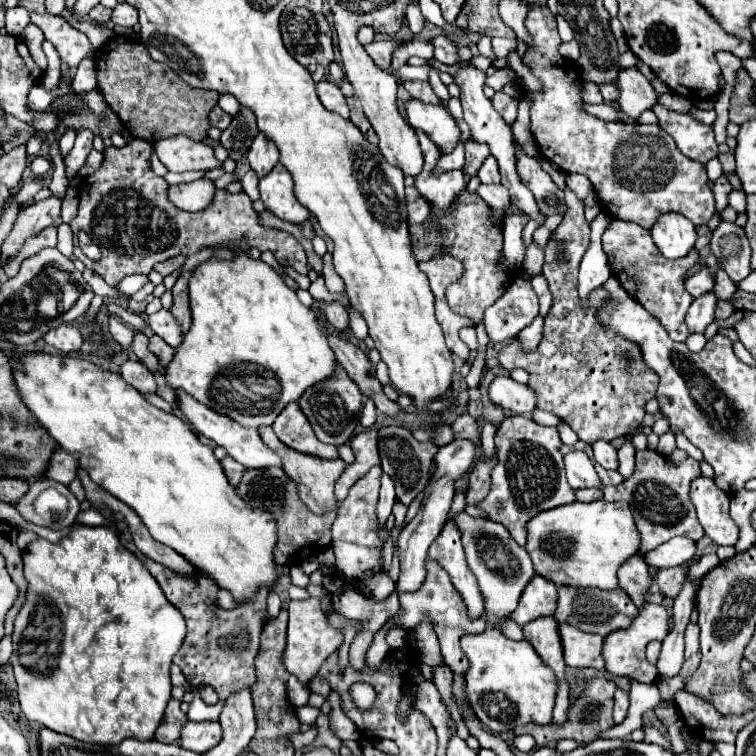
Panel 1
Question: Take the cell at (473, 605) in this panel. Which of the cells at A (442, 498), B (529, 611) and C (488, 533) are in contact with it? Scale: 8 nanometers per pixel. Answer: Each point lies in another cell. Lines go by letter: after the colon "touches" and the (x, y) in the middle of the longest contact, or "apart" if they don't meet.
A: touches (435, 539)
B: apart
C: touches (469, 566)

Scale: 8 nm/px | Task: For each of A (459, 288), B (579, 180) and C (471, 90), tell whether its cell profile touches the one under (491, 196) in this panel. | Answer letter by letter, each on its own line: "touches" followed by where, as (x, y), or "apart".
A: touches (484, 202)
B: apart
C: touches (509, 195)

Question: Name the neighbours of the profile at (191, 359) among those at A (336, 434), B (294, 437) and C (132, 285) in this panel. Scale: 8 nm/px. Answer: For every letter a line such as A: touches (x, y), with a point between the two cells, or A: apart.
A: touches (318, 382)
B: touches (282, 410)
C: apart

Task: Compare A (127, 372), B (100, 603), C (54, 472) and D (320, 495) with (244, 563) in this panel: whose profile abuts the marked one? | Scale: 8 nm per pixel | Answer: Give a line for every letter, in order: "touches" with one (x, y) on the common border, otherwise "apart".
A: touches (130, 384)
B: apart
C: touches (70, 453)
D: apart

